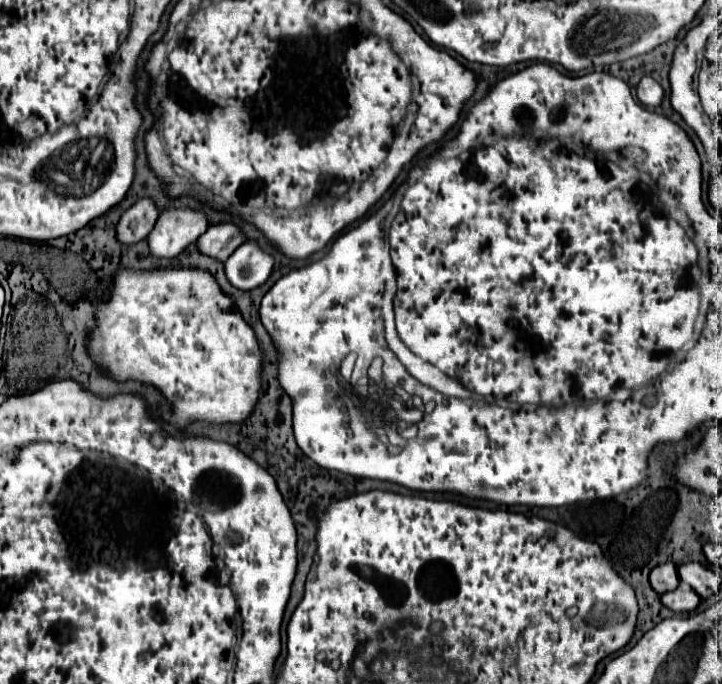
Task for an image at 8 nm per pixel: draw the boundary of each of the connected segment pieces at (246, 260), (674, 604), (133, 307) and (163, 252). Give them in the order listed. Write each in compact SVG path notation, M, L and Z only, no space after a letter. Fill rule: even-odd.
M243 243L227 261L225 275L237 289L249 291L267 281L273 269L273 257L255 243Z
M681 583L675 591L661 595L661 603L675 613L689 613L699 605L699 601L699 595L693 593L693 589L689 589L685 583Z
M179 269L179 271L123 271L119 273L119 277L115 277L113 285L111 285L111 297L105 305L101 305L95 313L97 317L97 327L95 333L91 337L91 345L89 345L89 353L93 357L93 361L107 369L115 379L137 379L149 385L155 385L157 389L163 389L163 395L169 397L173 411L167 417L167 421L175 423L177 427L185 427L187 423L191 423L193 419L203 419L207 423L225 423L225 421L235 421L241 423L245 417L249 417L249 413L253 411L257 397L259 397L259 389L261 389L261 363L259 363L259 345L257 339L253 335L253 329L245 323L245 319L241 317L241 313L237 309L233 309L231 299L219 289L217 281L213 279L211 273L203 273L199 269Z
M193 209L163 211L147 237L149 249L155 257L173 259L187 245L195 243L207 231L207 219Z

